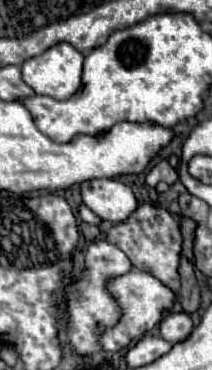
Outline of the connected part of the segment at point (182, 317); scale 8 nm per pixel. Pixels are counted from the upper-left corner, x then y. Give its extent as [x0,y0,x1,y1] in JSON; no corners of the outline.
[159,312,193,344]

